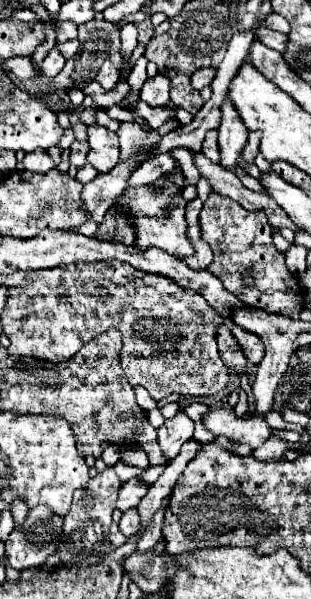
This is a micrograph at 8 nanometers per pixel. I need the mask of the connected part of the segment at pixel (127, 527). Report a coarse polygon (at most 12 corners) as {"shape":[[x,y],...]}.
{"shape":[[136,509],[122,513],[120,531],[132,537],[140,531]]}

